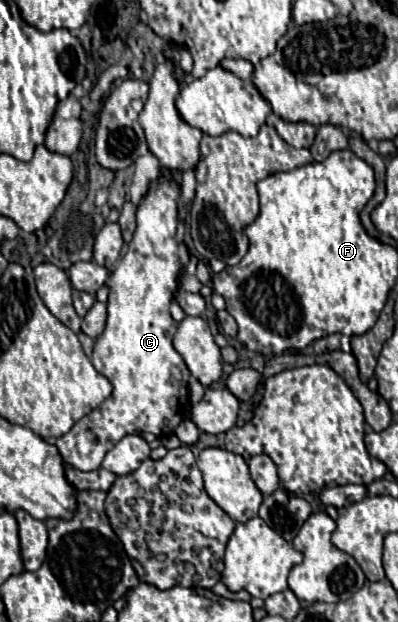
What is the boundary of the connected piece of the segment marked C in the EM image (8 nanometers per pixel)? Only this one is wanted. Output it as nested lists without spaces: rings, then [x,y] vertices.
[[[164,174],[140,200],[136,206],[134,238],[106,284],[110,290],[108,320],[104,332],[96,338],[92,364],[110,380],[114,392],[96,410],[78,420],[68,434],[56,440],[64,462],[78,470],[90,472],[100,468],[108,452],[108,440],[114,444],[134,432],[170,436],[178,424],[190,416],[192,406],[186,390],[190,372],[172,346],[178,322],[170,316],[178,278],[190,262],[188,248],[176,240],[180,190],[180,184]]]

